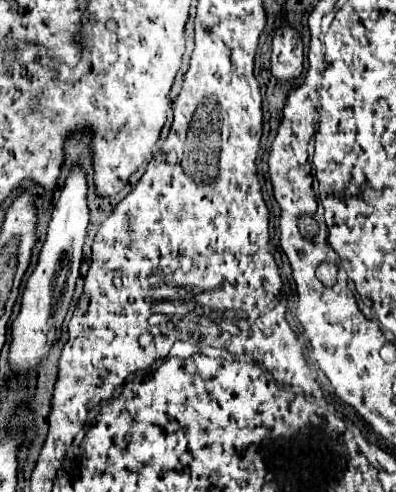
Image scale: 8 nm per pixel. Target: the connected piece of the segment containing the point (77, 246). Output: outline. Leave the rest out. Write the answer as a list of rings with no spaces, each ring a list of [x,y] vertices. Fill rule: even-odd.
[[[73,165],[65,185],[61,189],[59,201],[53,207],[53,215],[47,229],[47,239],[43,243],[43,249],[39,253],[39,263],[31,277],[27,279],[23,299],[21,299],[21,311],[17,319],[13,321],[11,329],[11,351],[9,361],[17,373],[25,373],[29,367],[33,369],[41,357],[45,357],[55,341],[61,335],[61,323],[65,319],[65,313],[69,309],[75,281],[79,277],[79,265],[83,259],[83,243],[89,227],[89,207],[87,207],[87,173],[81,165]]]

